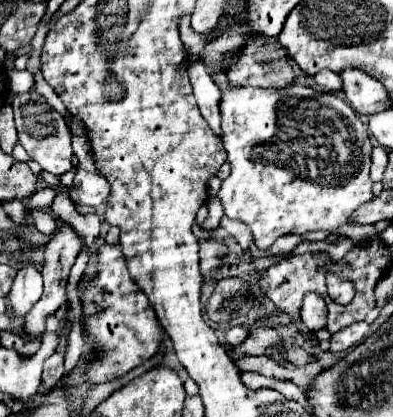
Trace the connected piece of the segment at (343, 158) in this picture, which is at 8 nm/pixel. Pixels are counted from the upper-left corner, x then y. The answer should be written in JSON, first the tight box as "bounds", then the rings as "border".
{"bounds":[218,84,372,250],"border":[[[292,84],[288,88],[276,90],[276,88],[230,88],[222,92],[222,130],[224,130],[224,148],[228,152],[228,162],[232,164],[232,172],[226,180],[222,180],[222,186],[218,190],[218,198],[224,206],[224,214],[232,220],[242,220],[244,224],[250,226],[254,234],[254,242],[260,250],[270,248],[276,238],[284,234],[306,234],[306,232],[316,232],[316,230],[328,230],[336,232],[340,226],[350,224],[350,214],[364,202],[372,200],[372,180],[370,180],[370,158],[372,158],[372,140],[368,138],[368,132],[358,118],[358,114],[338,96],[334,94],[320,94],[308,86],[302,84]]]}

